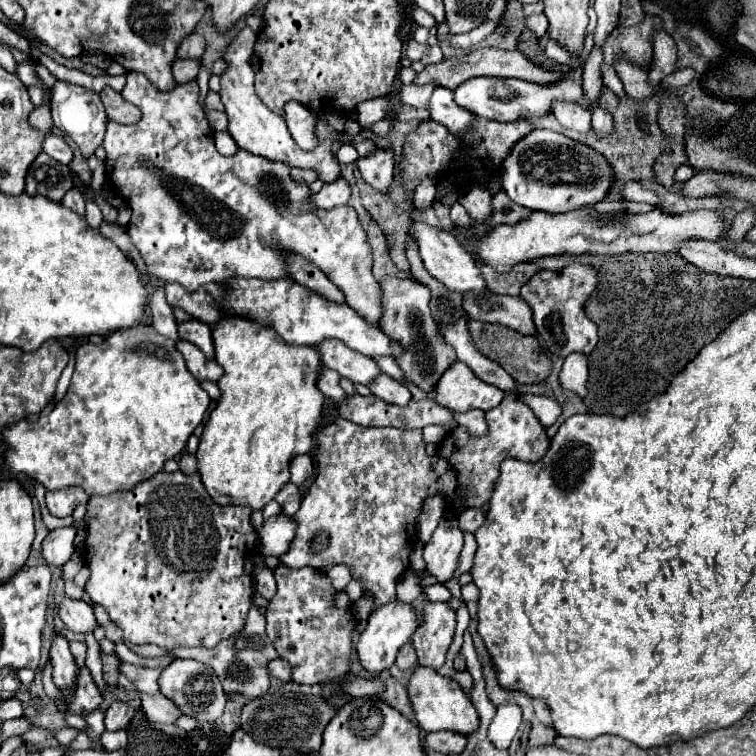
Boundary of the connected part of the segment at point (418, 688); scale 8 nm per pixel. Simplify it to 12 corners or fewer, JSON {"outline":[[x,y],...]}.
{"outline":[[417,667],[407,687],[427,733],[471,735],[479,715],[451,677]]}

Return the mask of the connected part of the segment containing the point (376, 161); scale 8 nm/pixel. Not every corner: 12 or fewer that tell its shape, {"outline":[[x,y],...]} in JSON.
{"outline":[[377,149],[357,159],[361,177],[389,193],[393,153]]}

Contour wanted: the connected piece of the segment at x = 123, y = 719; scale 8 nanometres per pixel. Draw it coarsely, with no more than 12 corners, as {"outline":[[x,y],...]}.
{"outline":[[115,699],[105,711],[109,731],[125,729],[133,717],[133,707]]}

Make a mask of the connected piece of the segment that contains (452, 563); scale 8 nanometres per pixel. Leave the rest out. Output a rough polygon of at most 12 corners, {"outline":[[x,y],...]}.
{"outline":[[443,517],[423,551],[439,583],[459,565],[463,533]]}

